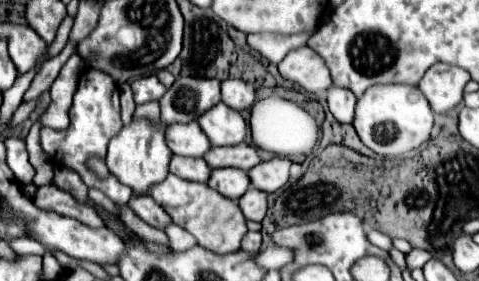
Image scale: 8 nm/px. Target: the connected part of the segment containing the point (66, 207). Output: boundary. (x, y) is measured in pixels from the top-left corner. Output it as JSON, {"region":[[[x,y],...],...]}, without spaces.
{"region":[[[49,184],[49,186],[39,186],[37,188],[37,194],[33,198],[33,204],[37,208],[43,208],[43,210],[51,210],[51,212],[59,212],[61,216],[71,216],[71,218],[77,218],[79,222],[87,224],[87,226],[103,226],[101,218],[97,216],[97,212],[85,204],[79,204],[71,194],[59,190],[55,184]]]}

